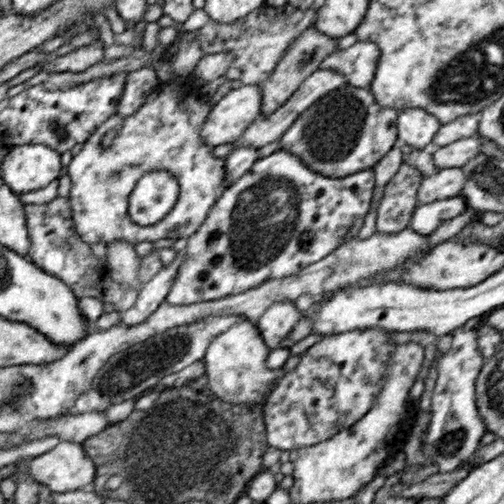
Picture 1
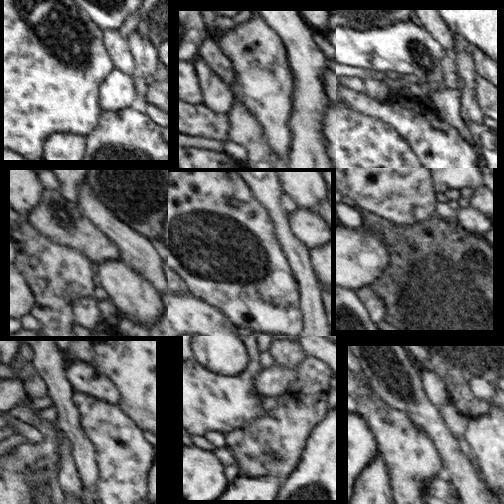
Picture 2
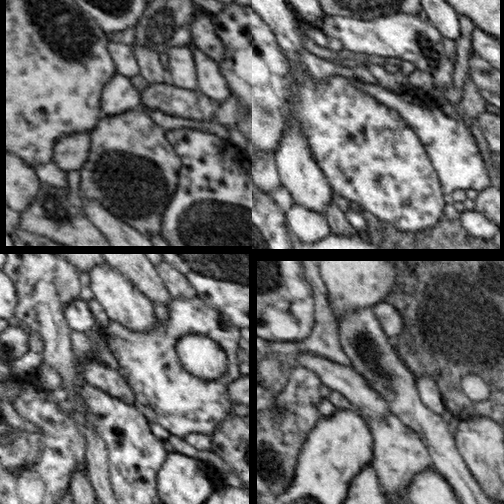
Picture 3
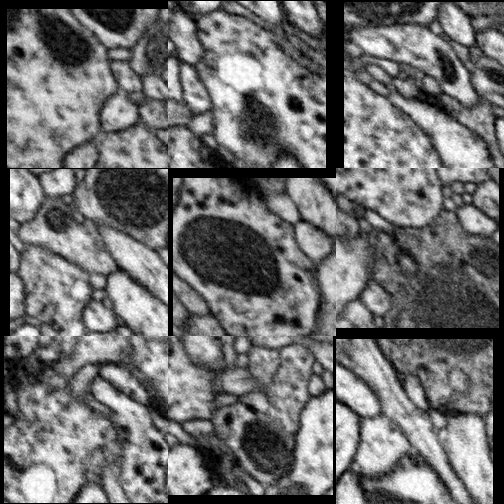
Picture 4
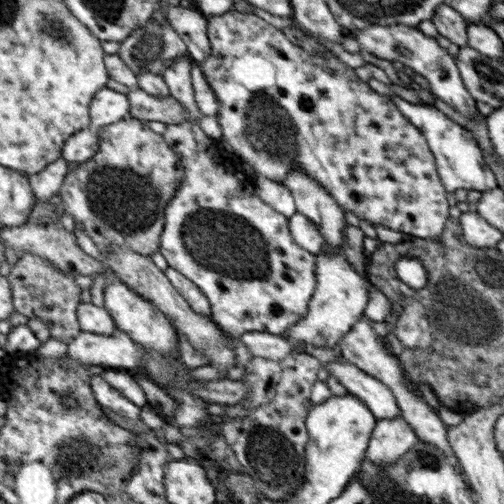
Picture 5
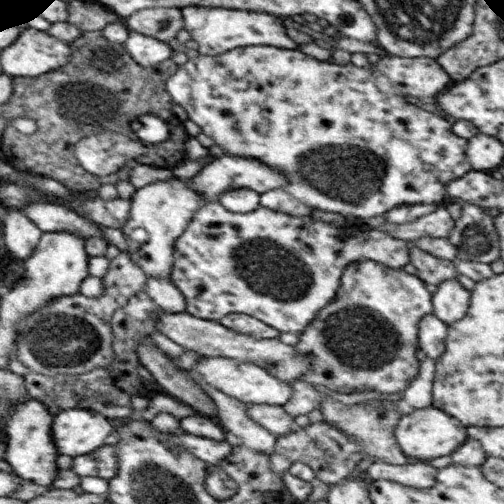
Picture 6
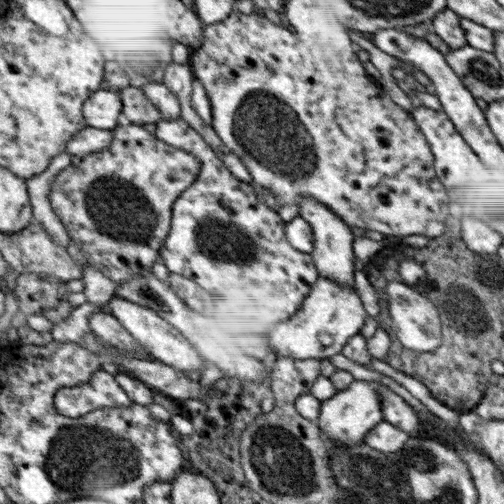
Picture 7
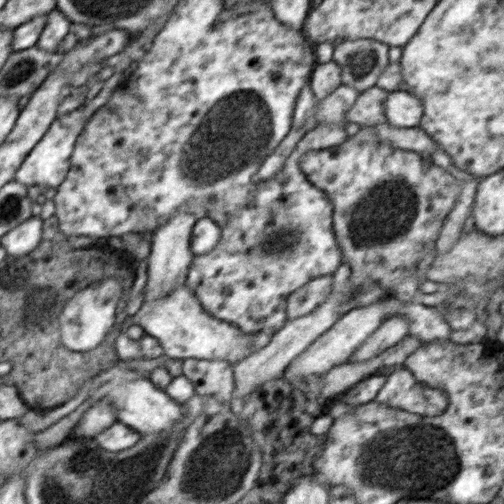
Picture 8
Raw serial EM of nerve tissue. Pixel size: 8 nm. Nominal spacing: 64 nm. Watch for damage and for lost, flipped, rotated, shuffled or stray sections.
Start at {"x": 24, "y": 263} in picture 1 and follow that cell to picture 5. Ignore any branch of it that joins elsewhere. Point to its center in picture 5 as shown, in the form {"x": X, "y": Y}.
{"x": 339, "y": 430}

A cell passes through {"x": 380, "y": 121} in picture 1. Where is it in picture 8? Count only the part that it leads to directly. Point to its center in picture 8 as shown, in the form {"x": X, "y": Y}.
{"x": 388, "y": 204}

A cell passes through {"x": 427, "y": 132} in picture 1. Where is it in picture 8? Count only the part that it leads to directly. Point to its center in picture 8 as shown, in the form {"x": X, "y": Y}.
{"x": 402, "y": 111}

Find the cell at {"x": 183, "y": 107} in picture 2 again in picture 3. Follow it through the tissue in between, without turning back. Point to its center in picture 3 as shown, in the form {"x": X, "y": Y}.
{"x": 173, "y": 100}

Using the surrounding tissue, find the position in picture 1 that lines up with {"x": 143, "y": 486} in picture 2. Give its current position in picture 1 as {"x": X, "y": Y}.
{"x": 30, "y": 138}

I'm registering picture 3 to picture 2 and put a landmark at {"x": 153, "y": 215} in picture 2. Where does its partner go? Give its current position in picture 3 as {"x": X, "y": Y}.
{"x": 149, "y": 207}

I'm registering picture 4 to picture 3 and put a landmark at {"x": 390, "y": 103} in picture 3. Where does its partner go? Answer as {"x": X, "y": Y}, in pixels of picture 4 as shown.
{"x": 402, "y": 108}

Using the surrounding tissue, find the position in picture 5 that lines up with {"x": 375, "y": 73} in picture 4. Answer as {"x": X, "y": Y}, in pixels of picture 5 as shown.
{"x": 367, "y": 71}

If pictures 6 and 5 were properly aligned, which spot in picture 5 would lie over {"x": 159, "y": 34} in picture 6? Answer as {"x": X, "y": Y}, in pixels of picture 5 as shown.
{"x": 486, "y": 215}

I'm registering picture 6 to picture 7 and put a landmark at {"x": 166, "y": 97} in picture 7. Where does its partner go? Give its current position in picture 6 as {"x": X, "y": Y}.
{"x": 428, "y": 243}

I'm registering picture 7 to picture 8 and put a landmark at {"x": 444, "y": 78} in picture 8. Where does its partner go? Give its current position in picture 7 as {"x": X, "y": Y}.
{"x": 59, "y": 78}

